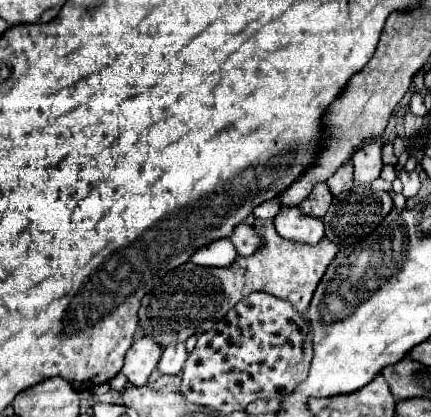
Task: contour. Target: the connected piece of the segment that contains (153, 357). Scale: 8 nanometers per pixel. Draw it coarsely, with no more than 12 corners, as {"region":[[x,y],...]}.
{"region":[[150,337],[136,339],[122,373],[136,387],[156,369],[162,347]]}

